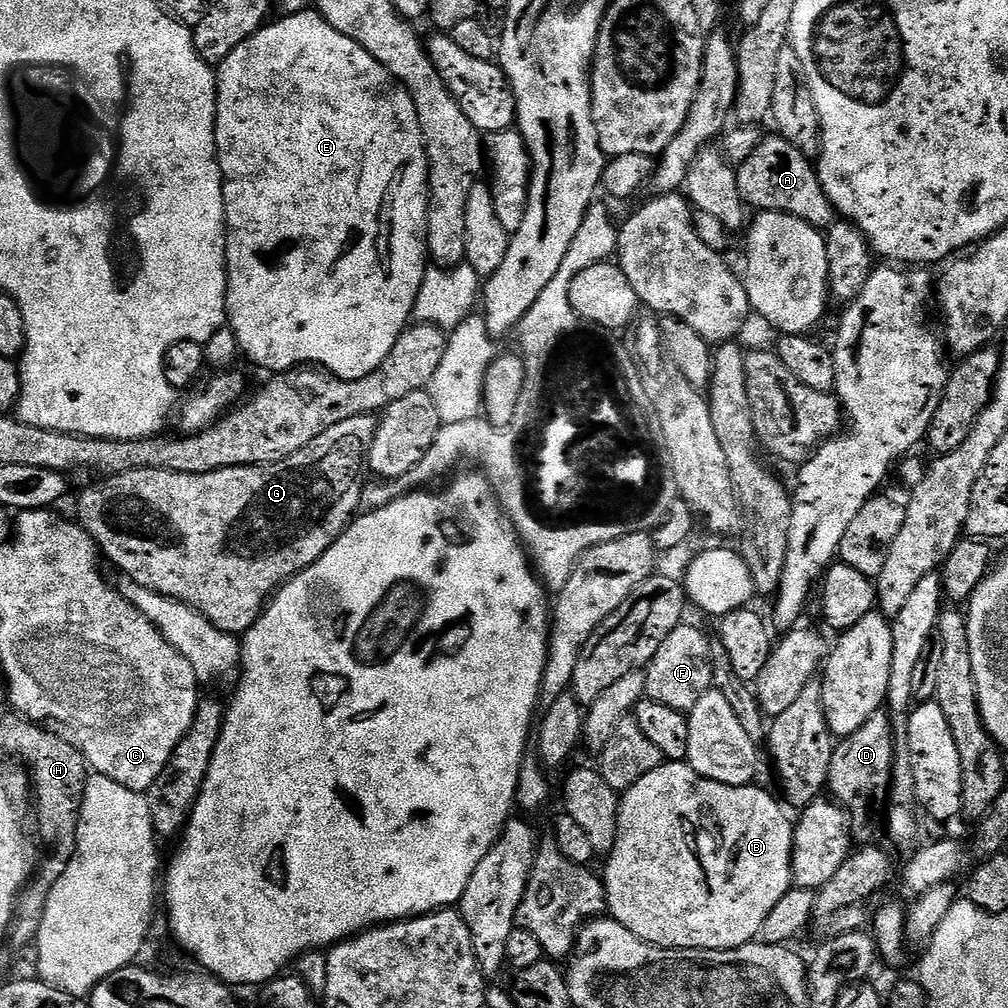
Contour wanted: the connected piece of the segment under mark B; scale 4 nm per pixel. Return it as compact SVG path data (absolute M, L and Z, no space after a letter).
M662 762L654 770L642 774L638 782L623 789L617 810L616 841L611 852L607 853L608 865L605 866L604 872L602 871L604 892L608 896L607 911L611 919L626 926L626 930L630 930L647 944L657 944L660 948L726 950L753 943L760 936L760 928L766 922L770 910L778 906L778 898L782 898L782 894L786 894L789 888L793 887L792 840L796 836L793 817L788 817L789 809L779 799L776 801L766 789L756 787L755 783L730 786L722 782L714 782L698 774L687 762Z

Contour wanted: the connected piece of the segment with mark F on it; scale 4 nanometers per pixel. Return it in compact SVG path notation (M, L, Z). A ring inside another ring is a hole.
M681 622L678 627L664 639L662 646L654 654L654 658L646 665L646 696L647 699L657 700L671 708L677 708L679 712L689 713L702 698L704 692L712 688L710 650L708 649L709 637L704 636L700 628L695 628L689 622Z

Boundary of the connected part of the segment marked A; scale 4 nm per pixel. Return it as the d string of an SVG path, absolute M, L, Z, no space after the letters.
M772 134L772 137L761 139L756 148L747 153L744 165L739 165L736 173L736 181L740 187L740 196L744 199L745 205L756 207L756 210L770 212L786 212L791 216L798 216L806 223L814 227L827 230L832 227L837 219L838 213L830 202L826 190L820 181L820 173L817 165L807 160L805 149L794 146L790 141L785 140L779 134Z

